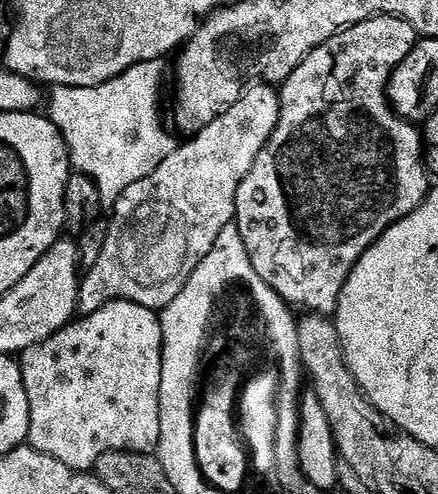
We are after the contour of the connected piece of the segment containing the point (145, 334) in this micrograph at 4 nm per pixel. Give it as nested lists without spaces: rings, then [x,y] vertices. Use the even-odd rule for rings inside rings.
[[[107,301],[97,311],[80,316],[72,320],[70,325],[57,331],[49,339],[45,339],[23,350],[18,358],[19,368],[23,370],[23,382],[29,399],[29,411],[31,422],[27,433],[27,441],[32,449],[41,451],[61,463],[65,467],[80,471],[94,470],[97,459],[109,451],[129,451],[130,453],[151,453],[159,448],[159,436],[161,435],[161,407],[159,396],[161,395],[161,359],[163,358],[163,322],[160,314],[149,307],[141,307],[132,301]]]

